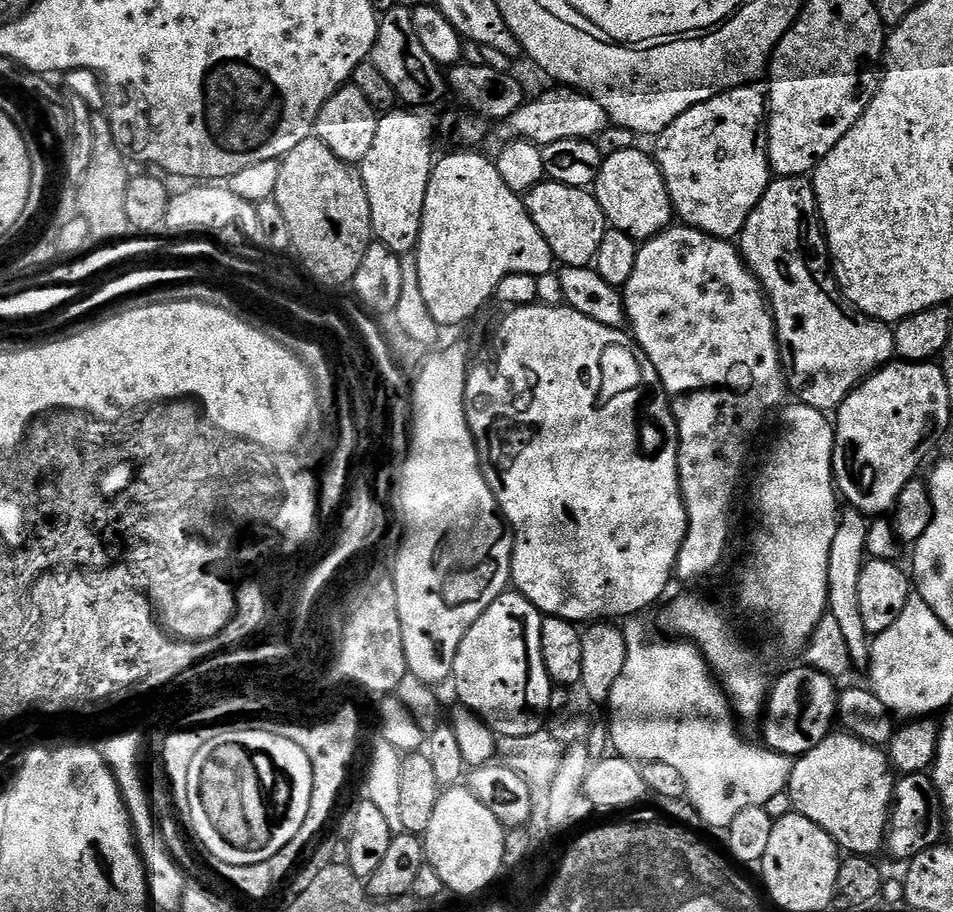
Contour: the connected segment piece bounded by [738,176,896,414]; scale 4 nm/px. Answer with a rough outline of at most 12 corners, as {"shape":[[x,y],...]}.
{"shape":[[773,179],[738,237],[784,382],[825,414],[893,359],[840,293],[811,179]]}

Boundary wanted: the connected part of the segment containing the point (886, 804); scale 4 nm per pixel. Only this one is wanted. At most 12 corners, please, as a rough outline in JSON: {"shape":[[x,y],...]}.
{"shape":[[825,737],[793,763],[793,809],[845,853],[886,844],[883,747]]}

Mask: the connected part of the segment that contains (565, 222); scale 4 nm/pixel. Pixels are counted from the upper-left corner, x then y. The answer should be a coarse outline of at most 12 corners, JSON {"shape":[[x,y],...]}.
{"shape":[[545,182],[526,194],[553,257],[587,268],[609,230],[589,189]]}

